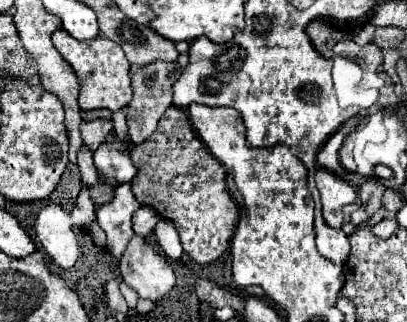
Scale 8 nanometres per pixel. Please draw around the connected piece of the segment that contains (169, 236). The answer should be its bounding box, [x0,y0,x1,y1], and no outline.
[154,219,182,259]

